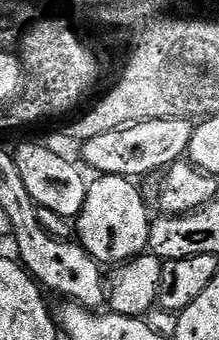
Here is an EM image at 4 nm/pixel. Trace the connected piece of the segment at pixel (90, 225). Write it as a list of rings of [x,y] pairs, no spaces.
[[[102,174],[96,179],[89,184],[83,210],[75,217],[75,236],[86,254],[98,264],[120,266],[148,249],[151,215],[132,179]]]

